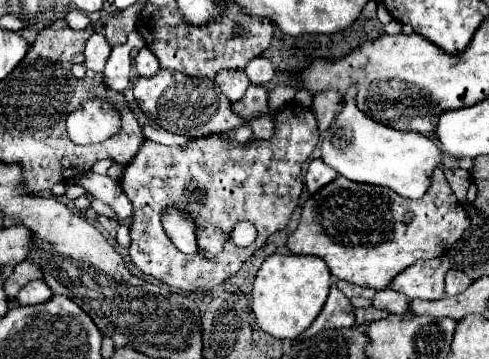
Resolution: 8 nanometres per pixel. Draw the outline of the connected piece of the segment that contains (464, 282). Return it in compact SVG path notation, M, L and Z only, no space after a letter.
M450 269L446 273L446 295L458 295L458 293L466 291L470 285L472 285L472 279L466 277L462 271Z

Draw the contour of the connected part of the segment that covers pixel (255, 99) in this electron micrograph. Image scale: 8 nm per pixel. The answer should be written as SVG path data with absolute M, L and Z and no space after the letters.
M250 85L246 95L232 103L232 111L238 117L252 117L254 113L266 113L268 111L268 91L258 85Z

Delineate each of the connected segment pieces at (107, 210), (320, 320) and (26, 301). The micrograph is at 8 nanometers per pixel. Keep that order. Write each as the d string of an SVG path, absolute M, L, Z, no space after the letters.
M92 199L92 209L98 213L98 215L104 215L108 219L118 219L118 215L114 213L114 209L110 205L106 205L104 201L98 201L98 199Z
M332 283L328 301L322 307L320 315L316 317L316 321L306 329L306 337L312 337L314 333L324 329L340 329L340 327L348 329L354 323L356 323L356 315L350 299L336 287L336 283Z
M38 279L38 281L32 281L28 283L20 295L18 295L18 303L20 305L38 305L42 301L50 301L52 299L52 289L46 285L46 281Z

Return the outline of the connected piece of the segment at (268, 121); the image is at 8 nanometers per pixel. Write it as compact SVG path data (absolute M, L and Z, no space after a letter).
M264 115L256 121L252 121L252 131L254 131L254 137L260 141L266 141L274 135L274 119L270 115Z

